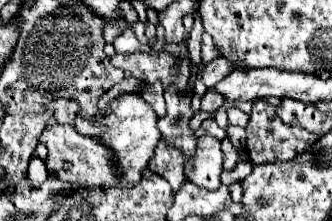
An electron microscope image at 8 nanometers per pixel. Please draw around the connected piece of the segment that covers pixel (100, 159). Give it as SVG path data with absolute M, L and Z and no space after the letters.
M51 127L45 129L39 137L41 143L47 145L49 155L47 155L47 171L55 175L61 181L77 183L81 187L93 187L93 185L103 185L103 187L123 187L121 183L121 173L117 169L117 155L115 151L101 141L99 137L89 137L89 135L79 135L73 127Z

